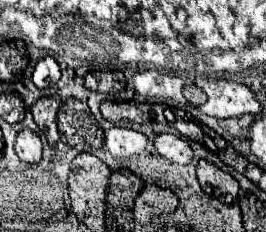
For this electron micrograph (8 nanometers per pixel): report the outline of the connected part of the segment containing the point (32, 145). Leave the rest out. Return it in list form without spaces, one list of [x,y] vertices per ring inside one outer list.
[[[22,129],[16,137],[16,153],[24,163],[40,163],[42,143],[40,143],[38,133],[30,129]]]

